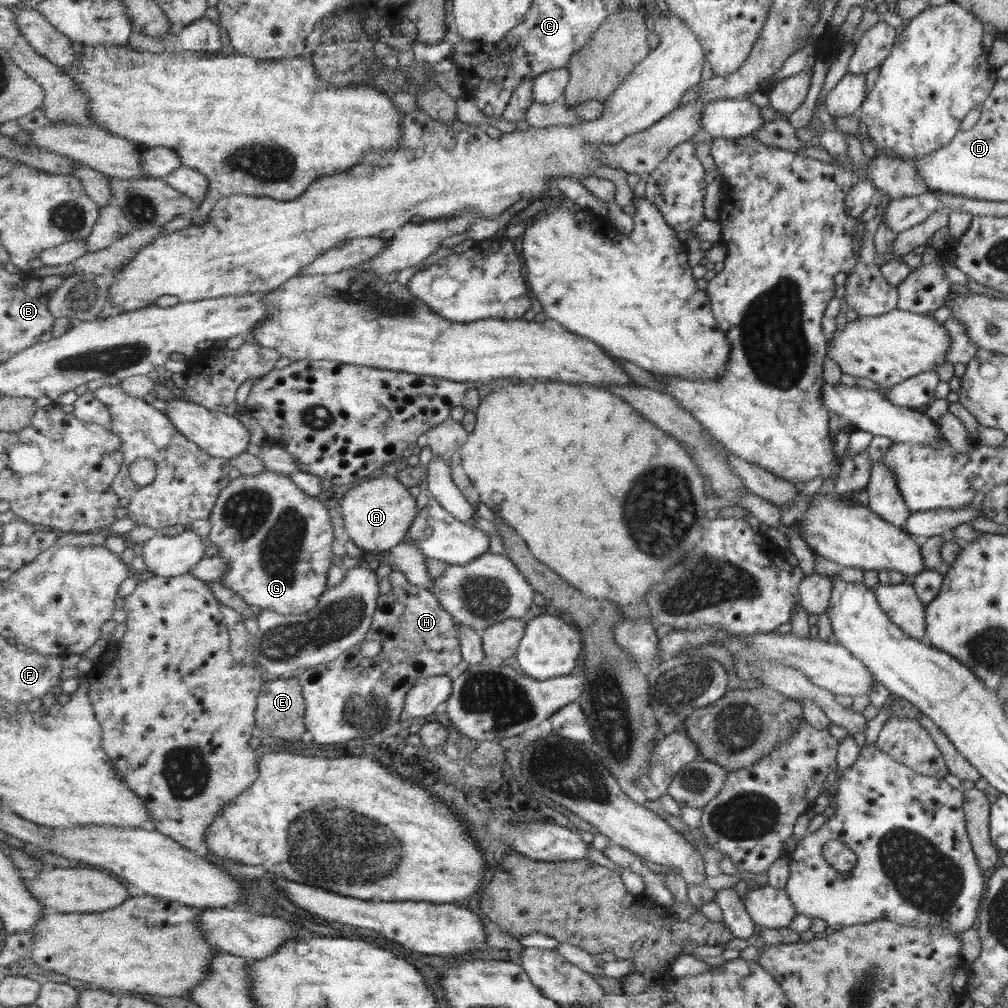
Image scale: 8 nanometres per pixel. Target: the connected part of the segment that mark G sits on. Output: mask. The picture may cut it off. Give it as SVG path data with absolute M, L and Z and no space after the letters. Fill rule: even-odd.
M269 470L260 472L256 475L243 475L232 480L230 486L227 486L219 498L219 502L215 506L211 517L210 523L212 529L208 538L215 546L218 547L218 554L229 561L228 573L224 574L224 577L220 582L230 590L239 594L247 605L259 606L261 611L270 610L271 612L278 612L285 615L304 615L306 612L313 610L319 604L320 598L323 593L328 589L328 572L333 567L333 550L331 550L331 544L335 540L335 534L333 534L333 522L331 522L331 516L329 516L329 510L325 507L324 502L319 502L316 497L307 495L305 491L301 490L290 475L283 474L282 472L271 472Z

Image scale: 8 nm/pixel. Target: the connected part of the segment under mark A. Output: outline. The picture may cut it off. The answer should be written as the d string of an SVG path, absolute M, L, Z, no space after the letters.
M383 475L367 479L367 482L349 490L341 500L344 528L349 538L370 555L383 554L395 549L410 533L421 504L420 498L411 496L409 487L404 486L397 477Z

